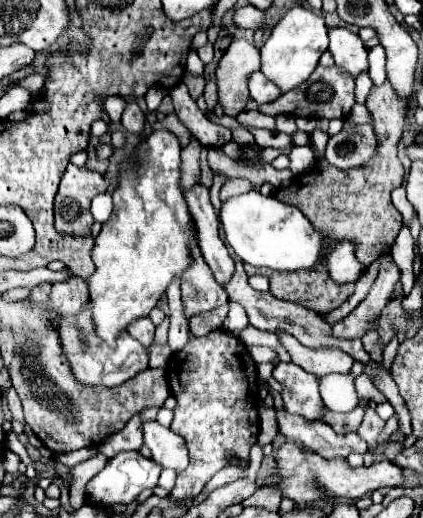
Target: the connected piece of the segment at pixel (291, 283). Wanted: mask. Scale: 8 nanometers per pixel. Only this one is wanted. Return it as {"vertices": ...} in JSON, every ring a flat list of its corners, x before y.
{"vertices":[[245,265,245,271,247,275,265,275,269,277,269,291,273,297,281,299,281,301,293,301,293,303,299,303,303,307,309,307,313,309,315,313,323,315,323,313,329,313,331,309,337,309,353,291,355,291,355,285,335,285,327,271,323,267,319,269,313,269,313,271,293,271,293,273,279,273,279,271,271,271,267,267,253,267,253,265]]}

